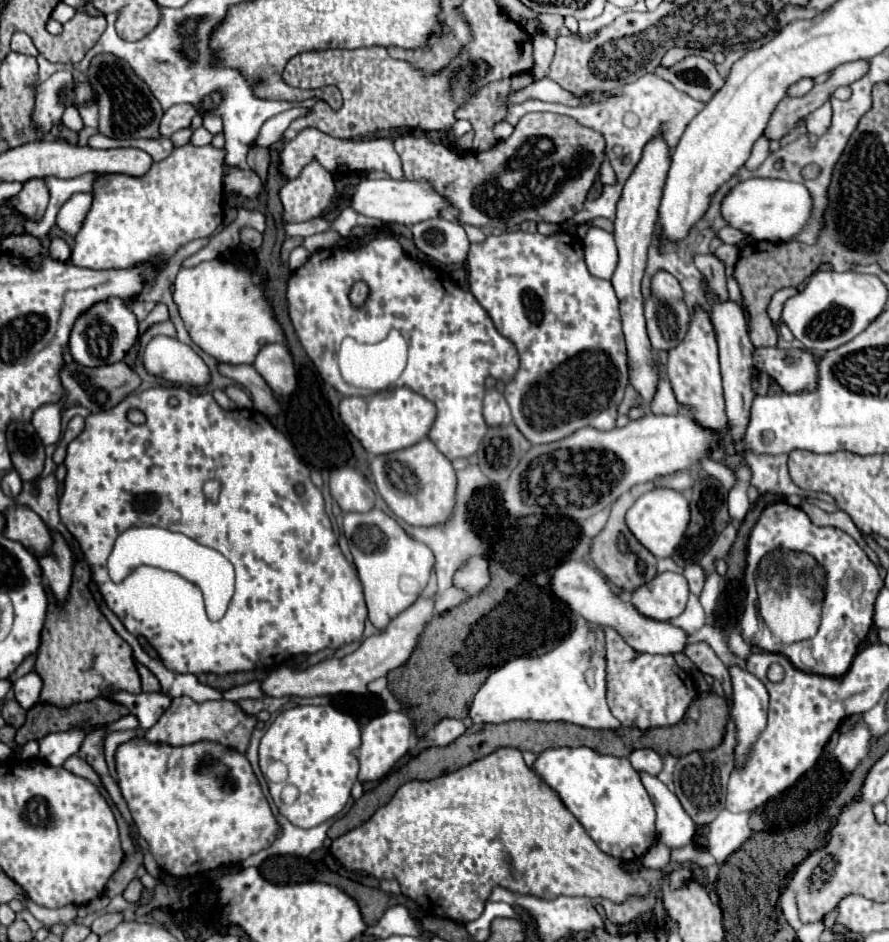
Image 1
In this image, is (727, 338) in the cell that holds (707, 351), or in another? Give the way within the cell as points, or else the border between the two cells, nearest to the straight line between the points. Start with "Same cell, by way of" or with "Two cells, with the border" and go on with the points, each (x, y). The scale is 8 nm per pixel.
Two cells, with the border (710, 314), (718, 343), (718, 356), (728, 424)

